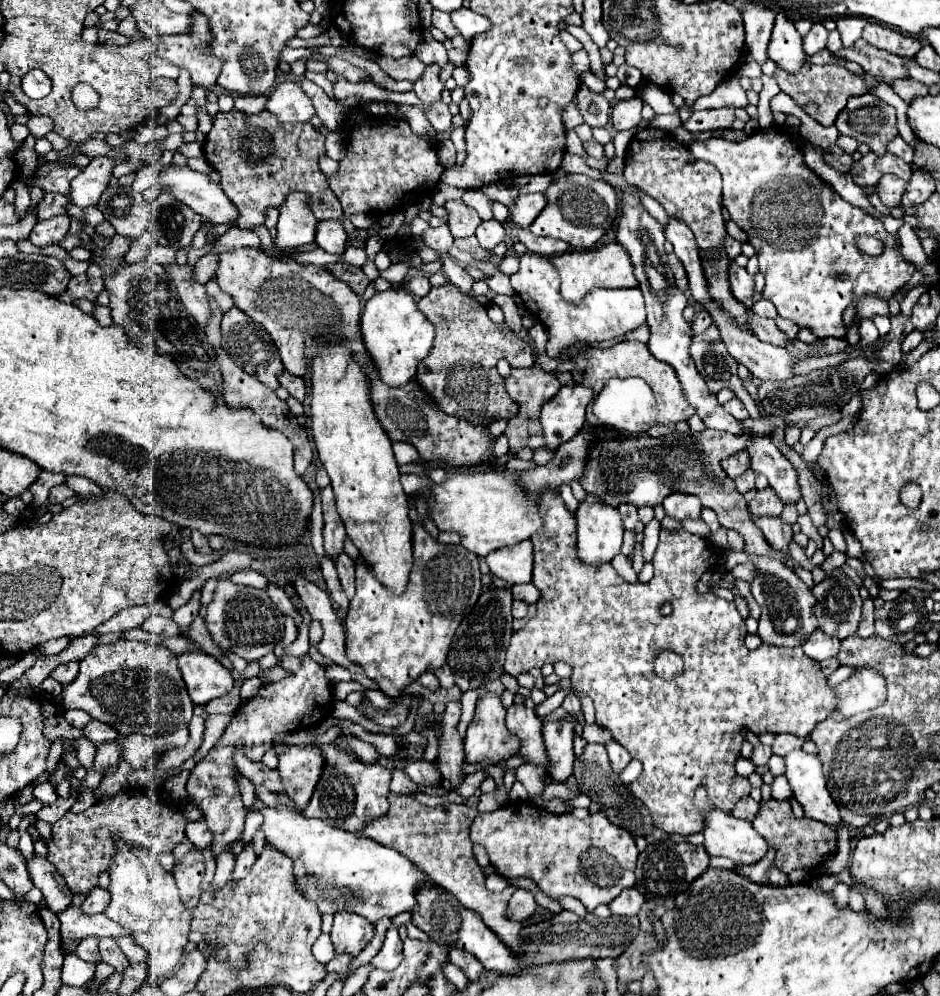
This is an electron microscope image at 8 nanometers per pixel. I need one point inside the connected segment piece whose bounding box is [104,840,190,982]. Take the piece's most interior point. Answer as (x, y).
(145, 900)

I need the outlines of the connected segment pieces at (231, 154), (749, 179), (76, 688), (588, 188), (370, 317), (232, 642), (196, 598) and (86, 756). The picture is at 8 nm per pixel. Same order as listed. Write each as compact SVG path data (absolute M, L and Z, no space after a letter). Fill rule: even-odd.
M232 110L228 114L218 114L214 118L214 126L206 136L204 144L204 156L206 160L216 168L216 172L222 176L220 186L226 192L226 196L236 204L240 212L240 228L254 230L256 226L262 226L266 222L266 210L268 206L280 206L290 192L304 192L310 196L310 208L318 220L342 220L342 206L334 192L328 186L328 180L318 168L318 162L322 156L326 156L324 150L326 136L314 128L310 122L304 124L284 124L276 120L276 116L268 110L262 110L258 114L244 114L238 110Z
M780 126L768 130L758 130L742 142L732 142L726 138L708 138L694 140L688 144L688 150L696 160L710 162L722 174L724 182L724 208L730 218L748 234L748 242L756 248L760 262L760 272L766 276L764 298L770 300L782 318L796 322L800 328L810 328L818 338L844 338L846 330L842 324L842 312L848 306L858 308L858 302L866 294L876 294L882 300L890 300L894 290L904 286L912 274L912 264L904 262L896 252L894 238L884 230L882 222L860 208L844 202L828 184L824 184L806 164L802 148L784 134ZM858 236L874 236L884 244L880 256L866 256L858 250ZM838 272L844 272L844 278L836 278Z
M116 640L96 646L84 660L72 684L62 690L64 708L86 710L92 718L110 724L120 734L154 736L160 750L184 746L188 742L188 722L192 718L192 700L188 698L182 674L176 666L176 654L162 644Z
M568 174L552 182L546 190L550 204L542 210L542 216L534 220L530 232L536 236L550 236L568 242L576 250L590 250L602 240L618 216L618 194L608 182L592 180L584 174Z
M400 288L376 292L366 302L360 316L360 336L380 380L386 386L400 388L416 376L418 364L428 356L434 342L434 326L418 312L414 296Z
M228 578L218 580L204 622L210 636L222 650L232 650L244 660L260 660L264 654L272 652L284 636L284 616L270 596L250 586L238 586Z
M196 590L194 594L192 594L192 598L188 600L188 604L184 604L182 608L178 608L176 612L174 612L174 622L182 628L182 634L186 632L186 628L190 626L190 622L194 620L194 616L198 614L198 608L200 608L200 590Z
M80 738L80 740L74 740L74 748L76 748L80 764L84 768L90 768L94 764L94 758L96 758L96 746L90 744L90 740Z

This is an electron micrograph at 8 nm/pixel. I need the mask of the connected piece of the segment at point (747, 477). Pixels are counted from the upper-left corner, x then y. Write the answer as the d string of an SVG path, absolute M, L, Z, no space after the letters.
M750 468L750 470L746 470L744 472L744 476L740 476L738 480L736 480L736 490L740 492L740 494L746 494L746 492L750 492L750 490L754 490L756 486L754 486L754 482L756 482L756 472Z

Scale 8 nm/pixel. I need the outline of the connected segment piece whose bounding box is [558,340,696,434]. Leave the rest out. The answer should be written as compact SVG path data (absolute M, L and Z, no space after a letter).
M624 340L624 342L618 342L608 348L590 346L586 342L576 342L574 346L562 350L558 358L562 362L574 362L574 370L572 370L574 382L592 388L594 394L600 392L600 388L604 386L604 382L608 378L630 378L630 376L644 378L646 384L652 388L656 402L658 402L660 434L674 432L678 422L688 420L690 416L696 414L696 408L690 406L684 398L684 392L682 392L682 386L680 386L680 380L678 380L674 368L670 368L670 364L662 364L662 362L654 360L654 356L650 356L650 350L646 348L646 344L642 344L638 340Z

